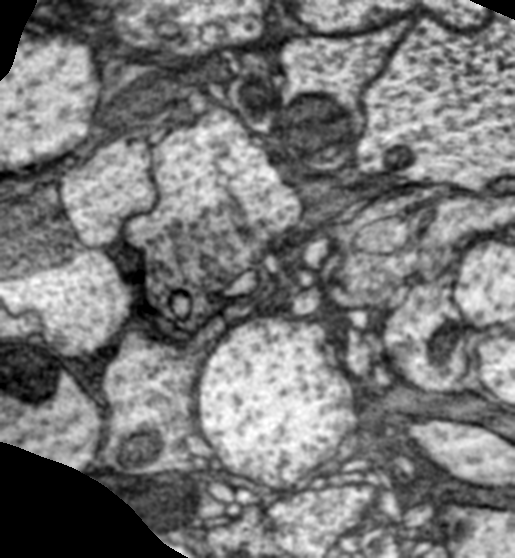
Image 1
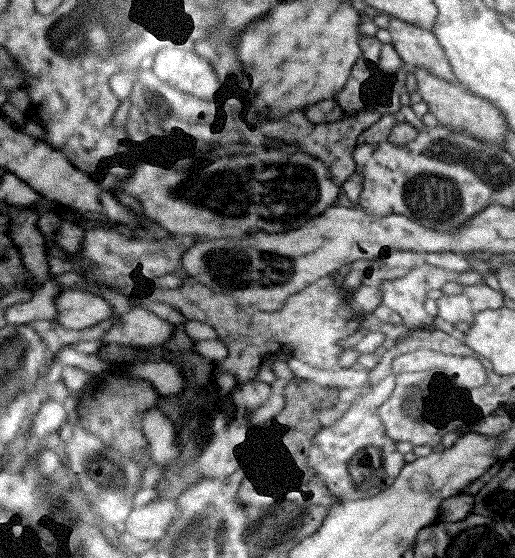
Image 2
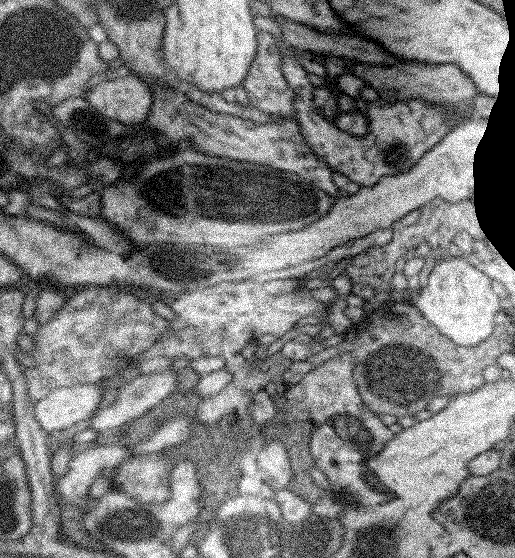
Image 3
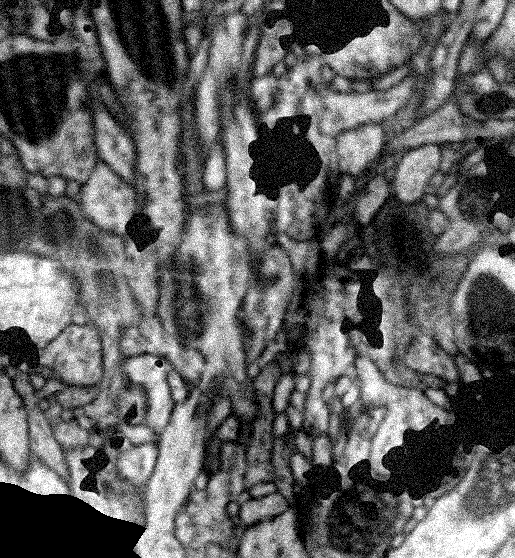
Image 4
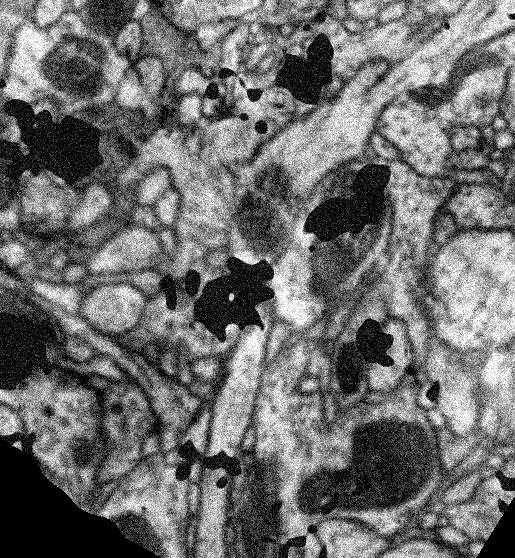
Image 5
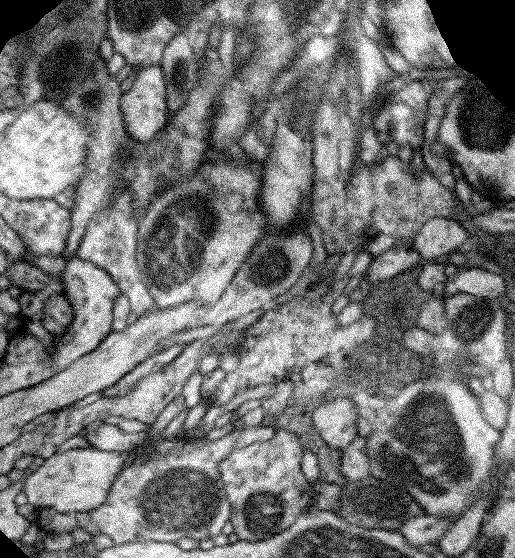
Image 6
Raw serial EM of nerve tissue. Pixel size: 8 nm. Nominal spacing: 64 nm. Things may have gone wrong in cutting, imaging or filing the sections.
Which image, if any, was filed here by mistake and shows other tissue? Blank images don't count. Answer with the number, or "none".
1

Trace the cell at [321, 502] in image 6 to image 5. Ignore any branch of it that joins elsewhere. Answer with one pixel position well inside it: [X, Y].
[141, 8]

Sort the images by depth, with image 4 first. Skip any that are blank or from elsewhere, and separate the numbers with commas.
4, 6, 3, 5, 2

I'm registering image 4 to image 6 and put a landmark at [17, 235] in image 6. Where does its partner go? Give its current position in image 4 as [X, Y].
[63, 369]

